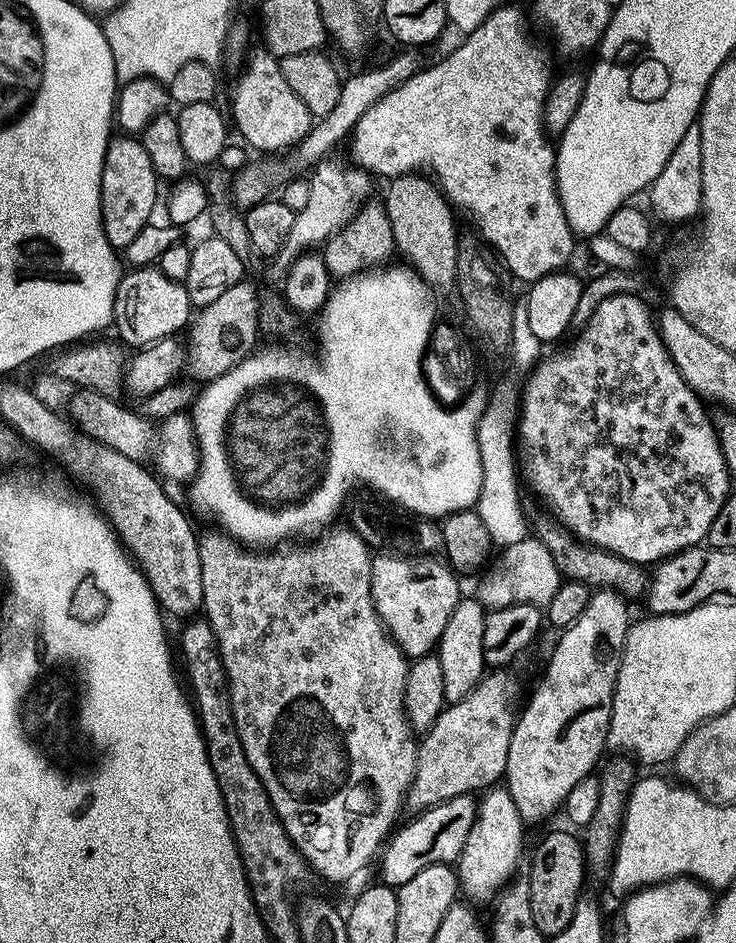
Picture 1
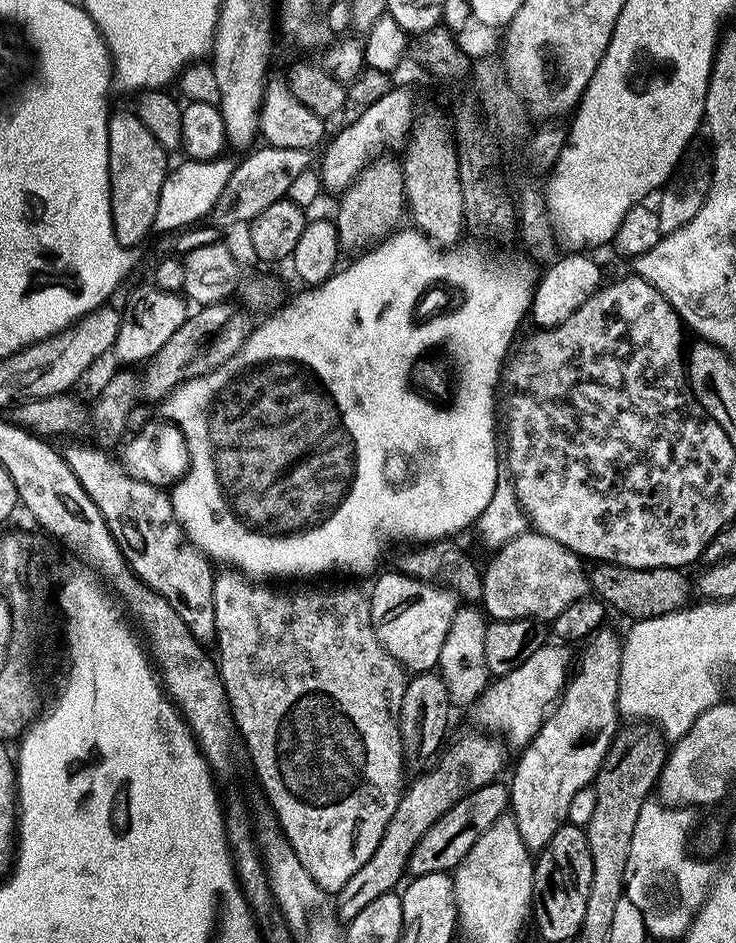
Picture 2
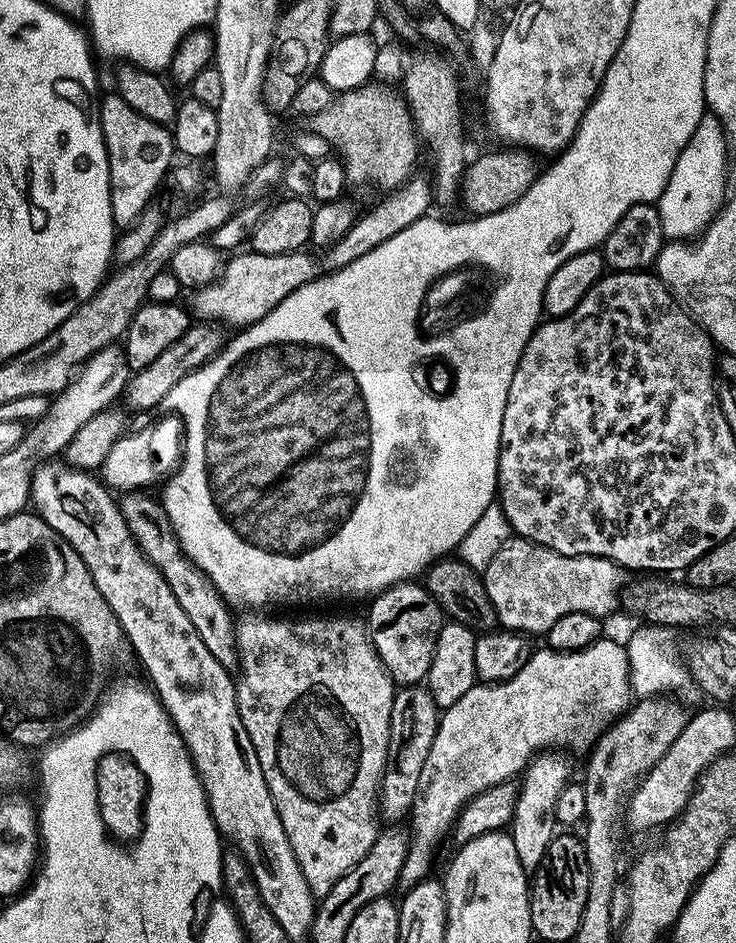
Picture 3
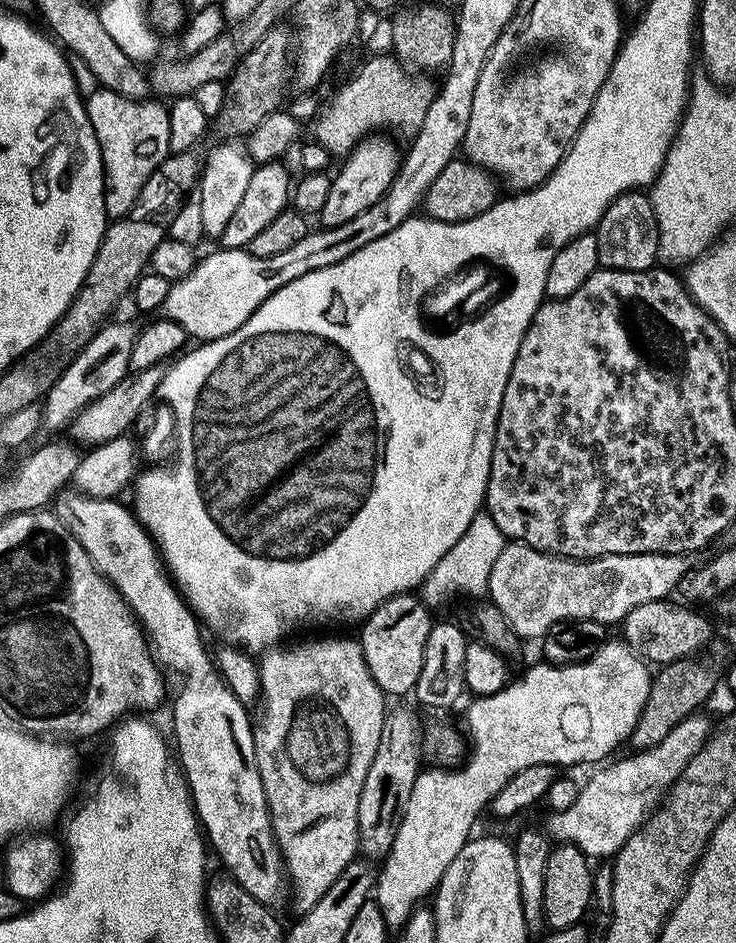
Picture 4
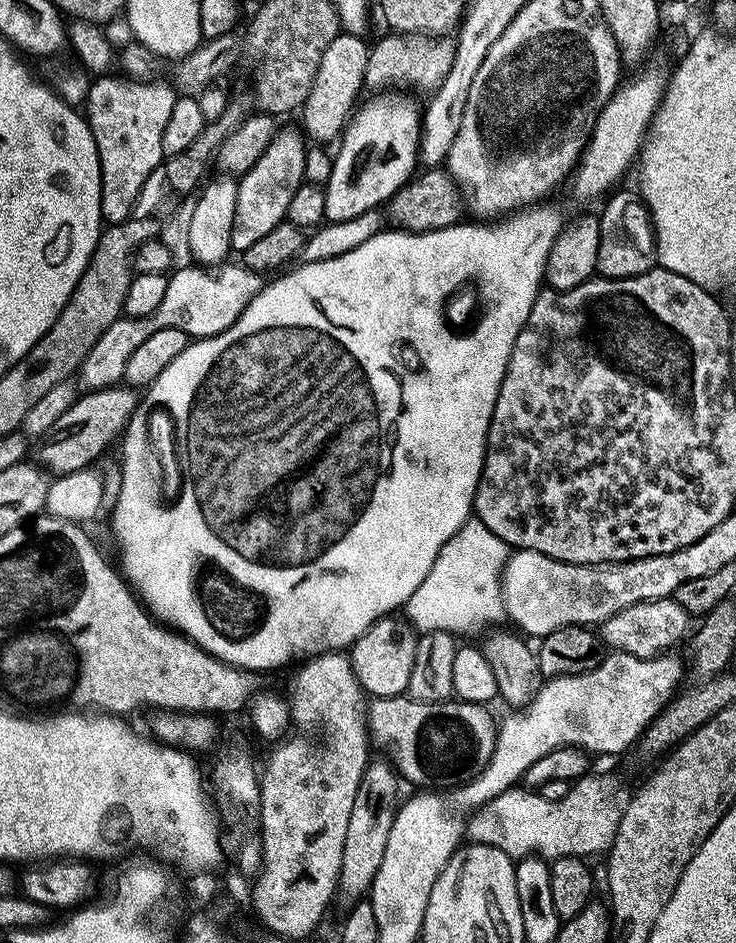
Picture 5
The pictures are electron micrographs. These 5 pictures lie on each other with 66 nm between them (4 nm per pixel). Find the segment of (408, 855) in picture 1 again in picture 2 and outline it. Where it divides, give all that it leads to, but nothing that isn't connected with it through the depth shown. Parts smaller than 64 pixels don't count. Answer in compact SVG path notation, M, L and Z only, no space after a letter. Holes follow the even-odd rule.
M500 782L487 784L468 796L461 796L454 806L450 806L448 812L443 812L438 817L430 830L426 830L426 834L422 834L408 859L407 875L415 878L435 872L451 873L460 865L462 858L466 858L470 846L474 846L474 842L478 842L478 838L482 838L482 834L486 834L486 830L490 830L490 826L497 818L505 815L509 808L509 789L505 785L503 788Z

